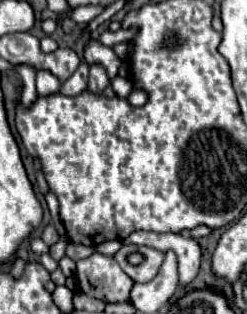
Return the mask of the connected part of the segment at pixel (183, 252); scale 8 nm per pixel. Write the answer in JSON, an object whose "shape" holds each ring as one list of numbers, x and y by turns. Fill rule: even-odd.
{"shape":[[133,232,125,240,125,244,145,244,151,248,159,250,175,250,179,258,179,282,181,286,189,284,197,272,199,272,199,262,201,262,201,246,197,240,181,234,157,234,157,232]]}

